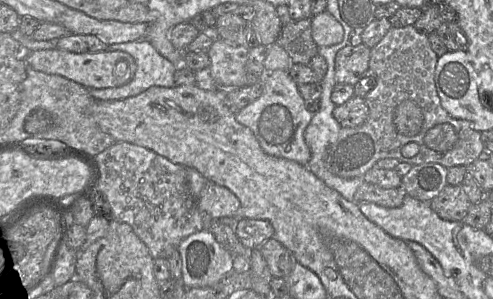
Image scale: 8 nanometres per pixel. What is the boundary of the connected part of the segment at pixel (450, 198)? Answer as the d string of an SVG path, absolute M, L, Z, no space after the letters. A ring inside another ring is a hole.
M446 185L430 201L432 210L442 219L462 221L472 203L459 185Z

